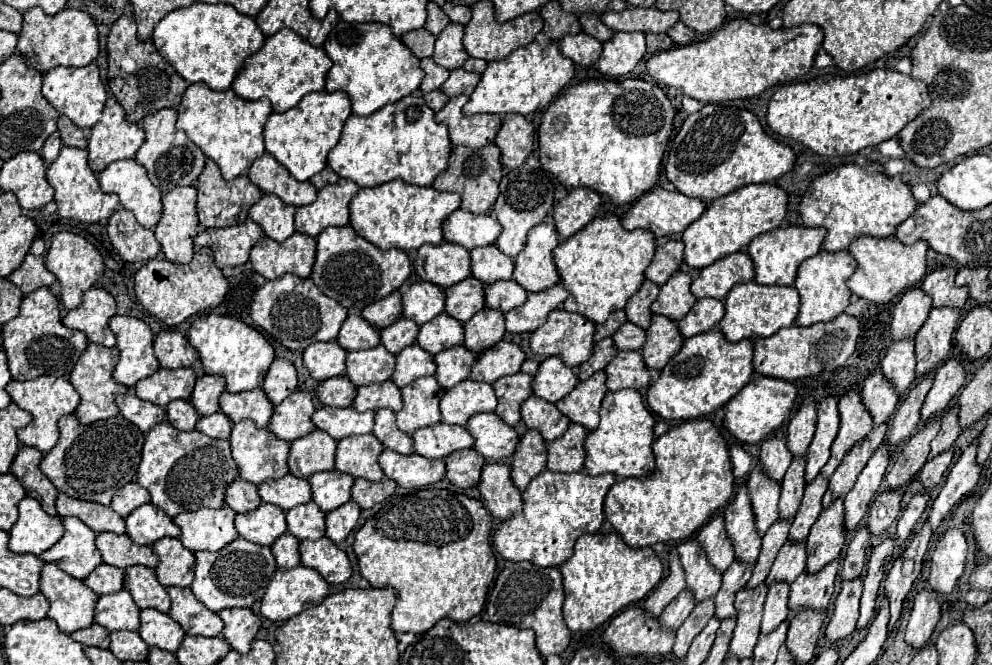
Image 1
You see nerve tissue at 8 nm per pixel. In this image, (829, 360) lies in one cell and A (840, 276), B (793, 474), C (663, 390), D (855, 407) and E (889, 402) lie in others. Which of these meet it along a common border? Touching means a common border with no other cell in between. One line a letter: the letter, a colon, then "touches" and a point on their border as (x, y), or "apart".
A: touches (819, 321)
B: apart
C: touches (752, 357)
D: apart
E: apart

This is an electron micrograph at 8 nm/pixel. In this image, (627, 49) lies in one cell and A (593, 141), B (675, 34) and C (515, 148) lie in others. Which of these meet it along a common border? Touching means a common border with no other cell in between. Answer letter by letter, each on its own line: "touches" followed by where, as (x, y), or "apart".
A: touches (615, 77)
B: apart
C: apart

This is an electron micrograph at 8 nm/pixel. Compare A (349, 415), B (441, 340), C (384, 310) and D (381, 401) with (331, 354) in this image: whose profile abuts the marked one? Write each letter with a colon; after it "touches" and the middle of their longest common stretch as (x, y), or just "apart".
A: apart
B: apart
C: apart
D: apart

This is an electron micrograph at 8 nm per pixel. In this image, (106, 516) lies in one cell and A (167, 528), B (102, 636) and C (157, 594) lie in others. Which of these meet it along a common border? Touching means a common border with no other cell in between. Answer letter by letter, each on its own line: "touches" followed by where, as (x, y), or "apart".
A: touches (124, 526)
B: apart
C: apart

